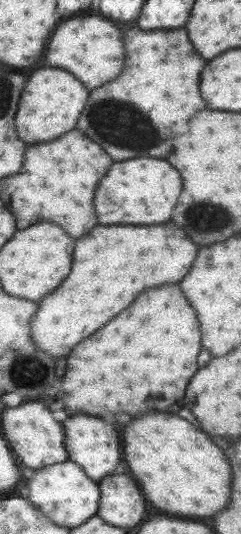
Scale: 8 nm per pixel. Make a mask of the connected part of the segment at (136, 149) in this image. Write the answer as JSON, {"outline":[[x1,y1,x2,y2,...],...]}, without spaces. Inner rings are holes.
{"outline":[[184,29,128,31,128,67,124,67,124,75,120,75,116,83,92,91,92,99,88,99,84,115,80,115,78,129,88,131,96,143,104,143,108,155,116,161,136,157,166,159,174,139,188,131,188,119,206,109,198,89,204,63]]}

